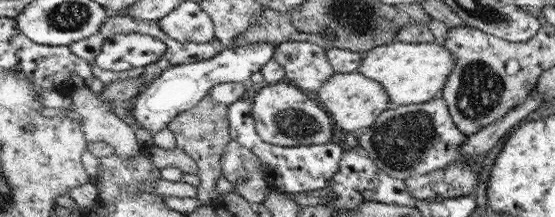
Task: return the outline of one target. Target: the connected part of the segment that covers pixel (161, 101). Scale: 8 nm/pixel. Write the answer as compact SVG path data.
M250 43L236 48L223 48L221 53L208 59L192 64L181 64L164 70L160 77L145 87L131 104L123 104L128 113L134 116L136 127L143 128L152 134L167 131L167 126L180 113L188 112L204 97L208 96L214 86L227 82L247 83L251 75L260 72L265 64L275 56L274 43Z

